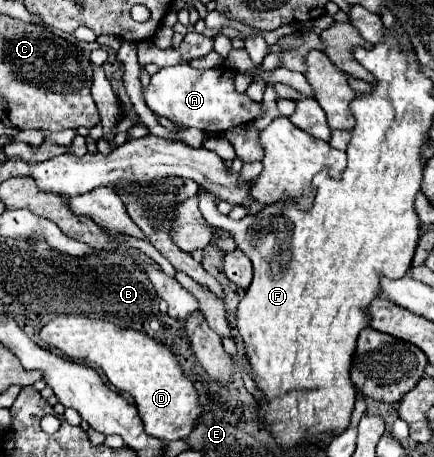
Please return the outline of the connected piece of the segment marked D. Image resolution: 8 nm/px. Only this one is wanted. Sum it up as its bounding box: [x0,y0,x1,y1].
[40,314,202,440]

